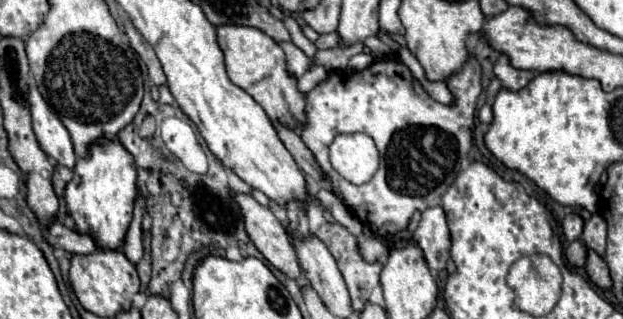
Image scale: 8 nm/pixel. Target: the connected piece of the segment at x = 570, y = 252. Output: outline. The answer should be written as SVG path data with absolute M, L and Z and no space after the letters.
M575 240L575 242L569 244L569 248L567 248L567 260L573 266L585 266L585 262L587 262L587 250L585 250L583 242Z

